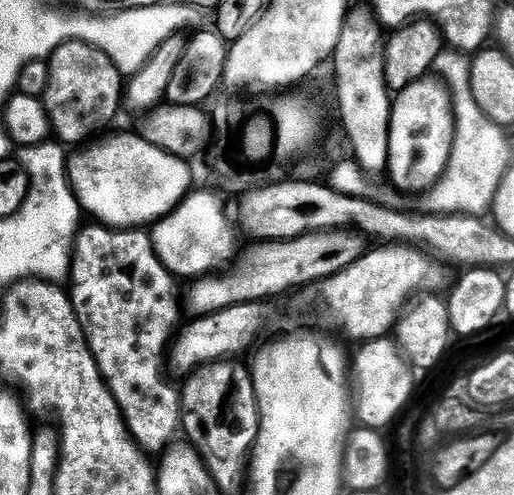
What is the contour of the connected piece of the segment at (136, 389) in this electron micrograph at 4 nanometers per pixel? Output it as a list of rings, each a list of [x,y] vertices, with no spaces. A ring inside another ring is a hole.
[[[84,225],[74,241],[73,292],[69,296],[73,310],[83,320],[85,330],[92,338],[93,354],[100,371],[111,379],[113,389],[118,393],[119,405],[136,439],[143,444],[163,442],[167,438],[166,428],[177,420],[176,414],[171,412],[171,388],[161,376],[160,365],[149,368],[153,362],[145,352],[141,352],[141,348],[152,347],[149,336],[141,332],[141,328],[148,327],[145,316],[149,316],[149,308],[153,308],[153,312],[164,308],[163,300],[149,300],[157,276],[149,276],[141,260],[133,260],[133,256],[121,252],[125,244],[117,244],[117,240],[121,240],[120,229],[94,225]],[[136,336],[145,336],[145,340],[136,340]]]

